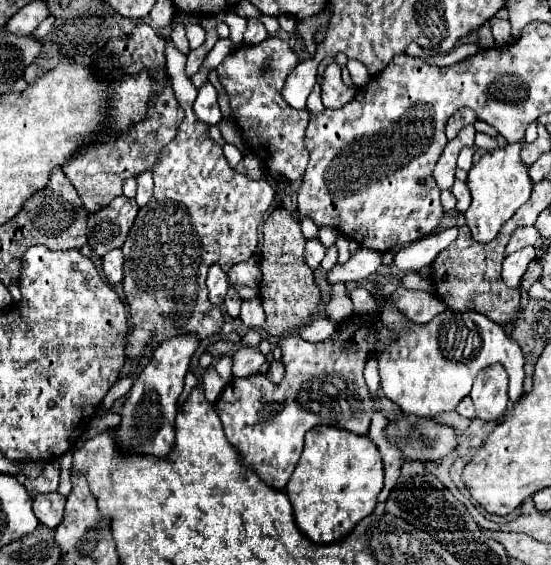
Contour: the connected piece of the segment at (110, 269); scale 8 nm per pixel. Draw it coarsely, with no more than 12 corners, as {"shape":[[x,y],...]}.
{"shape":[[111,250],[101,262],[109,284],[123,278],[123,252]]}

